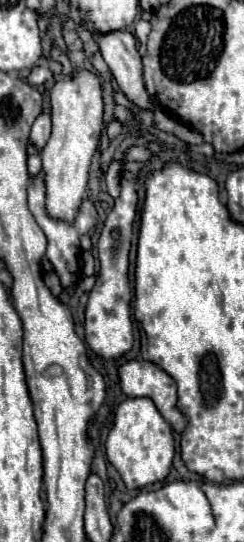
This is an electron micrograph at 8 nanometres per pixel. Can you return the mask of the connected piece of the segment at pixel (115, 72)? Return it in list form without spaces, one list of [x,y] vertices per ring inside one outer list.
[[[110,32],[96,36],[100,52],[120,88],[120,92],[138,108],[154,110],[142,78],[142,58],[136,50],[136,38],[128,32]]]

